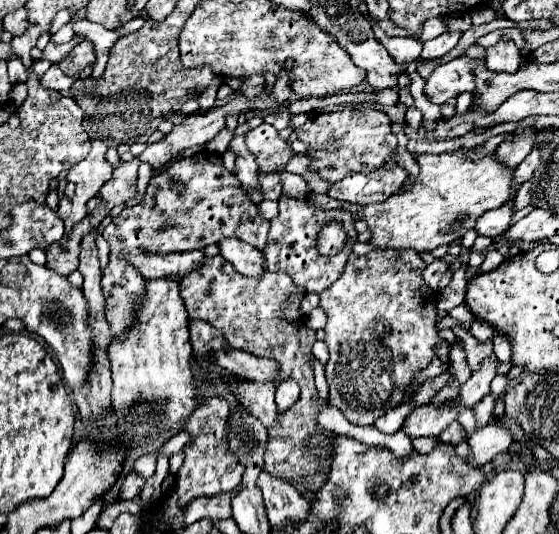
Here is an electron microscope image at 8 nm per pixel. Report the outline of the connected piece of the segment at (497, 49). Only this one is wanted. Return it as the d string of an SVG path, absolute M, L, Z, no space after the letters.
M498 42L486 48L486 66L492 72L514 74L520 68L520 50L514 46L514 42Z

